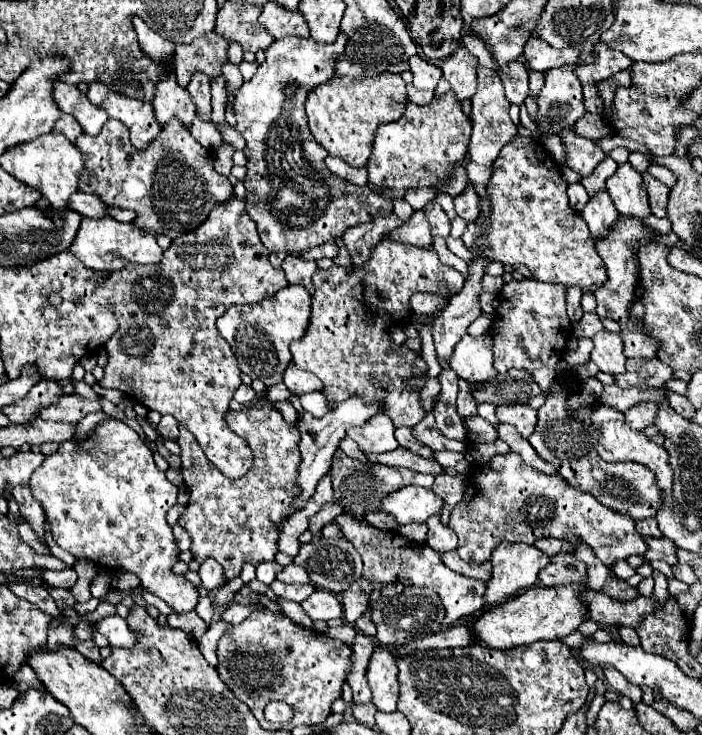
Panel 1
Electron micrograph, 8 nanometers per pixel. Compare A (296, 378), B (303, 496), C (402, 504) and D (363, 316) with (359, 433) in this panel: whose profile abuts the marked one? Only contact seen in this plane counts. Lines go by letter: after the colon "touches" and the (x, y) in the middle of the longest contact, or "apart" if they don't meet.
A: apart
B: touches (364, 423)
C: apart
D: touches (390, 419)

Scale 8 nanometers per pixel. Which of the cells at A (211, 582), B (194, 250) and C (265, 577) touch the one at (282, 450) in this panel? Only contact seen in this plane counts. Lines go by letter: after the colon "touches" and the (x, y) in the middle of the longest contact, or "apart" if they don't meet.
A: touches (219, 563)
B: touches (206, 455)
C: touches (264, 561)

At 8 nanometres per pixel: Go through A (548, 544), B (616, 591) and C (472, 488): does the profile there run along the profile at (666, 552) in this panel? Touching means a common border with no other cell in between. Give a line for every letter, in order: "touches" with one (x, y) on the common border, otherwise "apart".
A: apart
B: apart
C: touches (645, 543)

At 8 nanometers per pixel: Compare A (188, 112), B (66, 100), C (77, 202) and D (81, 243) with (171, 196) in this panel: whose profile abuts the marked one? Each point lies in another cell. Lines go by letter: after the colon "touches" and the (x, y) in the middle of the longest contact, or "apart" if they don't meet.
A: touches (178, 120)
B: touches (99, 130)
C: touches (96, 195)
D: touches (143, 230)

